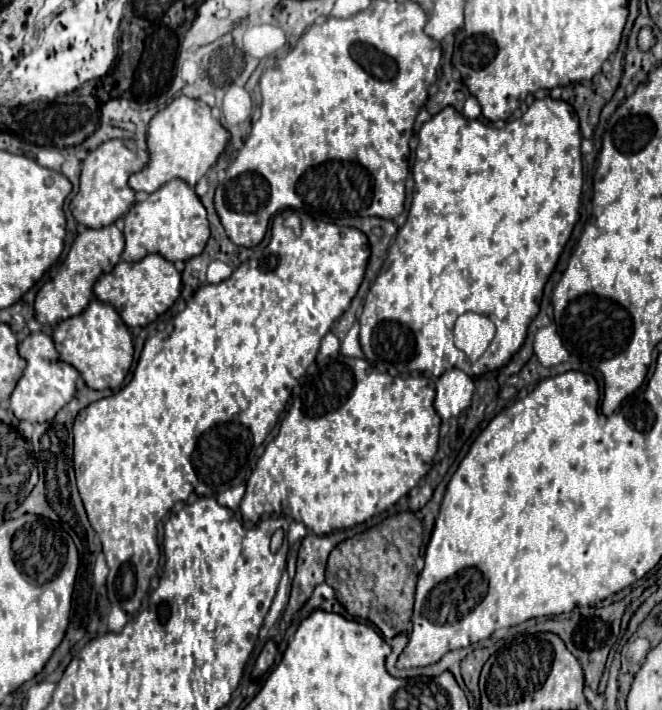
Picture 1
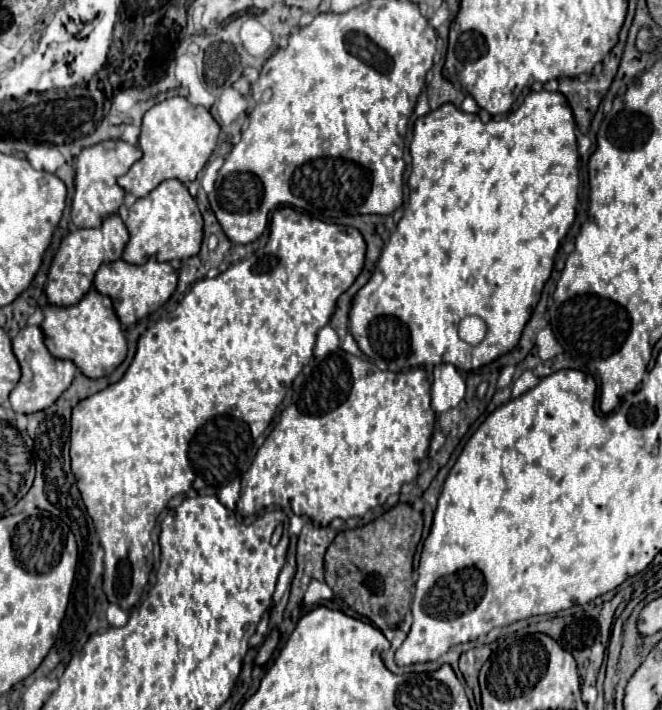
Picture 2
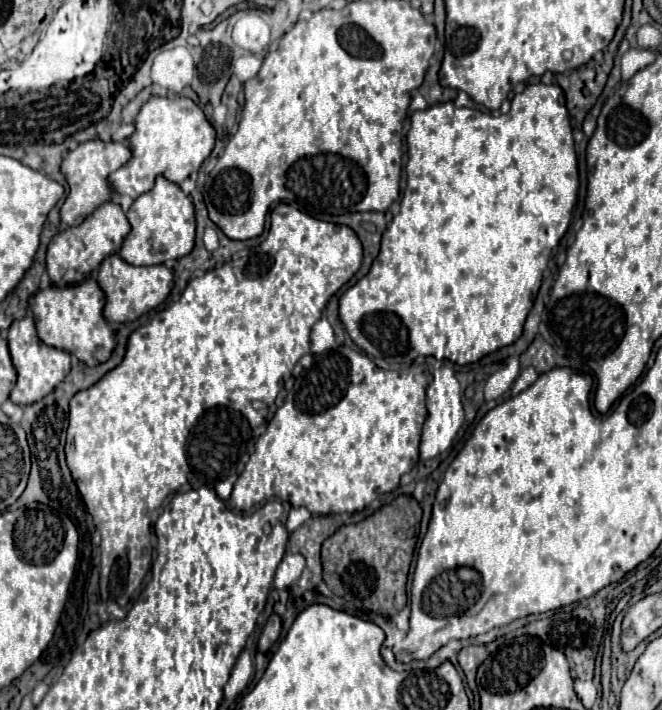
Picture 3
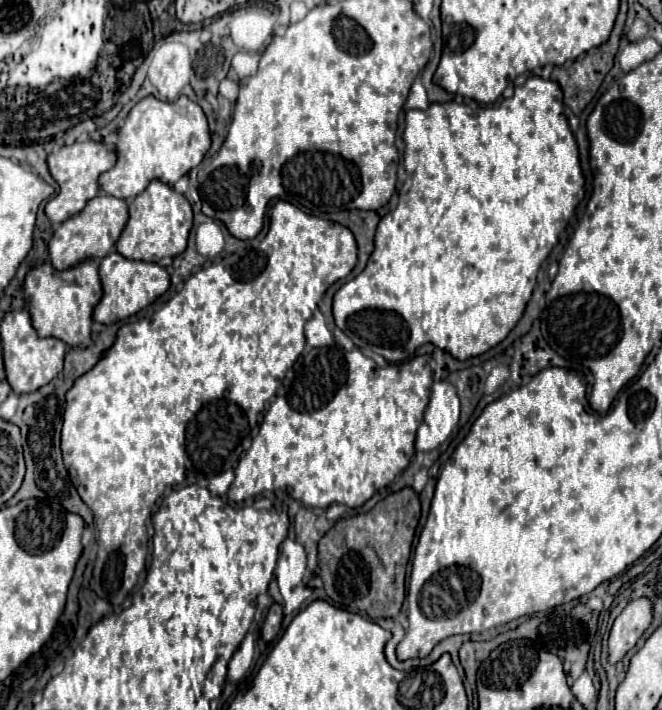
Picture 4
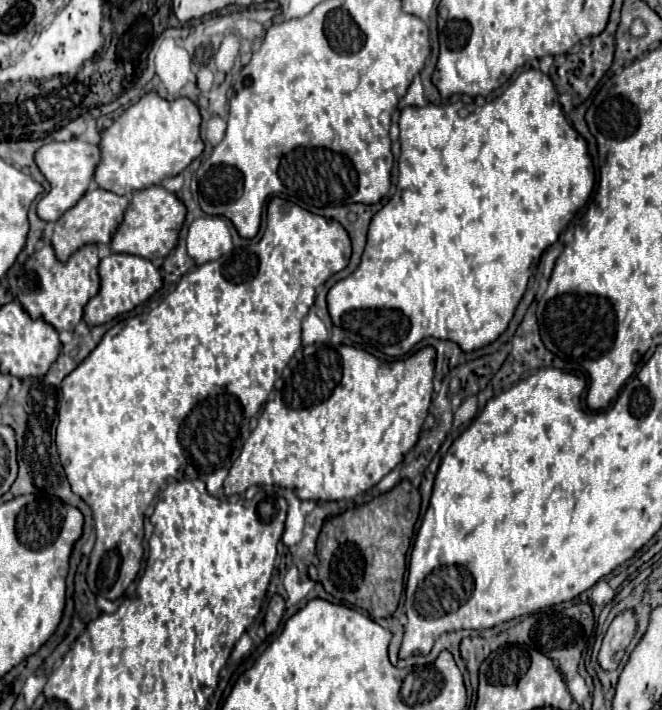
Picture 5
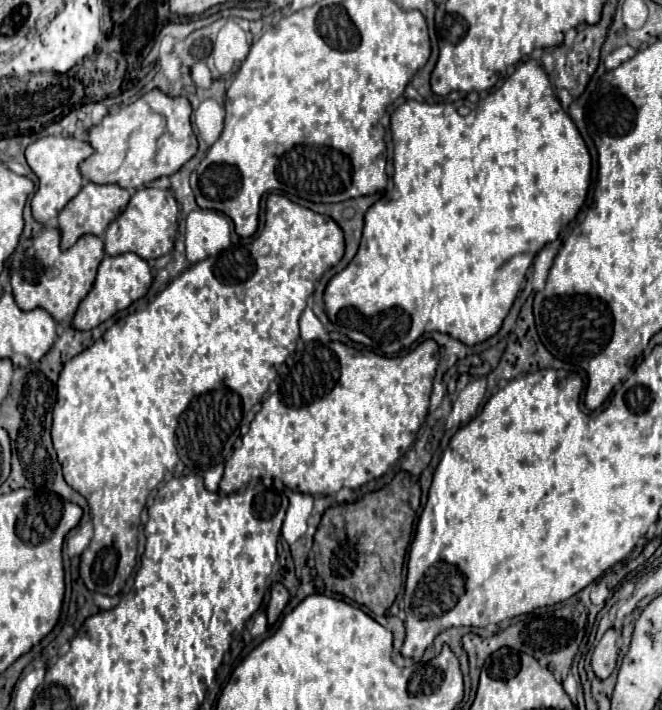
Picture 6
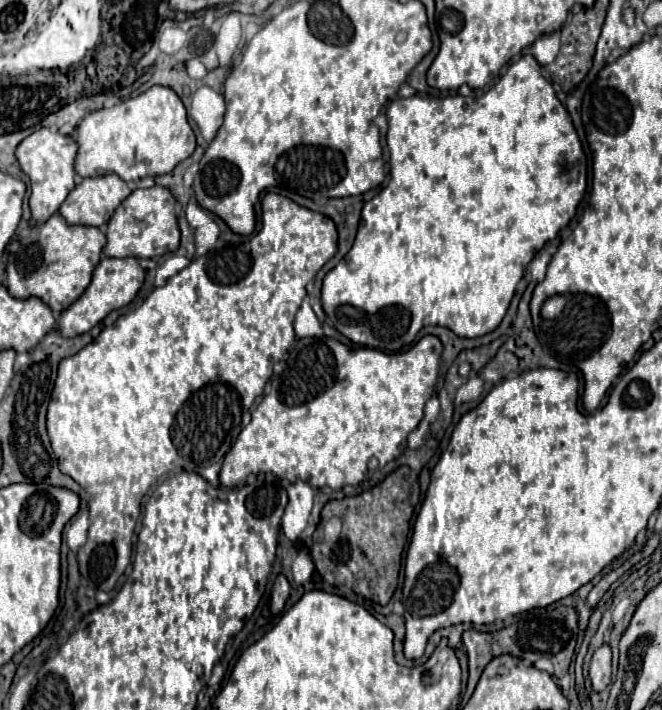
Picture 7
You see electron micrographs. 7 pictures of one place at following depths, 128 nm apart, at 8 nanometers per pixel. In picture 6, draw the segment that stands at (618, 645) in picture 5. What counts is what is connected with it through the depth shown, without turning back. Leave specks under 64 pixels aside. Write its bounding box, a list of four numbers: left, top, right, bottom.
[592,628,620,680]

